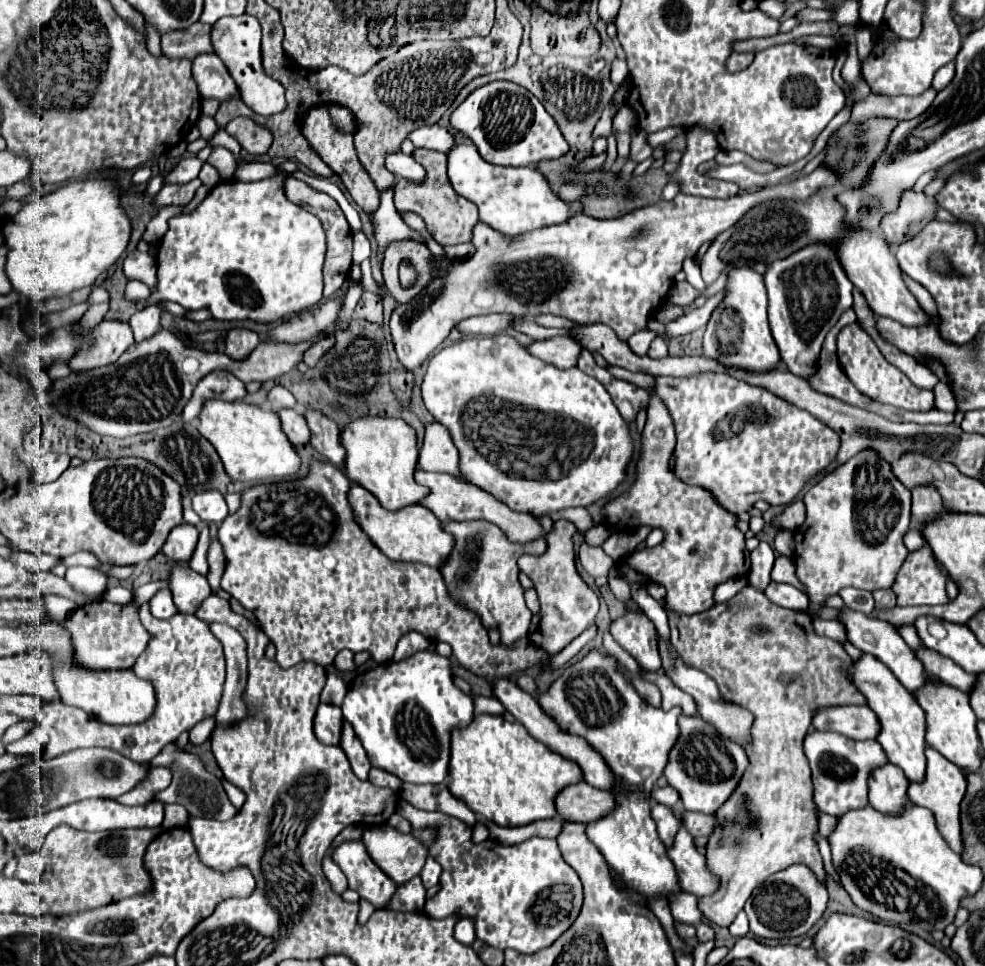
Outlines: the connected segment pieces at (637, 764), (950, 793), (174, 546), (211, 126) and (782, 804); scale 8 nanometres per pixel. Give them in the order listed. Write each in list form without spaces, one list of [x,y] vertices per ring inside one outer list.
[[[589,650],[583,660],[567,666],[537,702],[547,716],[559,722],[561,730],[585,738],[603,756],[617,782],[623,782],[613,794],[613,812],[587,822],[587,838],[599,848],[607,864],[617,870],[621,880],[643,896],[663,894],[667,898],[671,892],[679,892],[675,866],[667,858],[665,844],[659,840],[651,818],[648,794],[663,774],[667,752],[679,736],[677,718],[681,708],[665,712],[649,706],[633,688],[631,676],[619,660],[599,650]]]
[[[927,748],[925,756],[927,756],[925,778],[923,778],[923,782],[909,782],[907,796],[909,796],[909,800],[913,804],[929,808],[933,812],[939,834],[947,840],[947,844],[957,854],[961,854],[963,842],[961,842],[961,824],[959,824],[959,804],[963,800],[963,794],[965,794],[965,788],[967,788],[967,780],[963,778],[963,772],[953,762],[949,762],[945,756],[941,756],[937,750]]]
[[[183,522],[171,530],[171,534],[163,546],[163,552],[177,562],[187,562],[197,546],[197,538],[199,538],[199,530],[191,524]]]
[[[201,116],[201,118],[199,118],[199,122],[197,122],[197,128],[199,128],[201,136],[203,136],[205,140],[209,140],[209,138],[215,134],[217,124],[215,124],[215,120],[213,120],[211,116]]]
[[[751,584],[735,594],[731,602],[715,604],[707,612],[687,616],[667,610],[667,616],[671,626],[671,644],[679,656],[693,668],[709,674],[717,682],[725,702],[749,710],[755,718],[751,726],[751,742],[743,746],[749,766],[729,800],[715,812],[715,828],[709,834],[705,846],[707,870],[719,878],[719,888],[713,894],[697,900],[701,914],[709,922],[717,926],[729,926],[743,910],[743,904],[755,886],[759,886],[759,882],[763,882],[773,872],[785,870],[793,864],[805,864],[817,874],[819,880],[825,880],[823,860],[813,840],[817,816],[815,802],[811,798],[811,769],[803,754],[803,738],[811,726],[813,708],[829,704],[865,704],[865,698],[847,678],[845,668],[849,668],[853,660],[843,650],[843,646],[831,638],[819,636],[813,628],[813,618],[807,612],[781,608],[773,604],[763,590],[757,590]]]

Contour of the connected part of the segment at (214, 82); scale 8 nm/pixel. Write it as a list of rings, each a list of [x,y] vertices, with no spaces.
[[[201,54],[193,60],[193,78],[203,98],[227,102],[237,98],[239,90],[217,54]]]

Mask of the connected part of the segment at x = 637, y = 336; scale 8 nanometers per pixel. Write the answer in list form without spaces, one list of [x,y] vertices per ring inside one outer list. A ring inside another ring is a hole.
[[[639,330],[639,332],[635,332],[635,334],[627,340],[627,344],[631,346],[631,350],[633,350],[635,354],[647,356],[647,350],[649,350],[653,338],[655,338],[655,332],[651,332],[651,330]]]

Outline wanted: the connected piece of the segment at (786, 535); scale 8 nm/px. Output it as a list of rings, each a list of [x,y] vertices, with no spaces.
[[[783,529],[777,532],[775,550],[788,557],[794,554],[795,540],[793,530]]]

